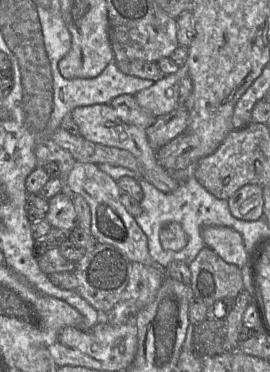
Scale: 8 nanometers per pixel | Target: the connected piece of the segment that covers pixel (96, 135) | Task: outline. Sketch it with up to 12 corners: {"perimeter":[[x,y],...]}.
{"perimeter":[[110,104],[70,112],[80,135],[131,152],[163,193],[179,182],[156,160],[147,128],[123,122]]}

